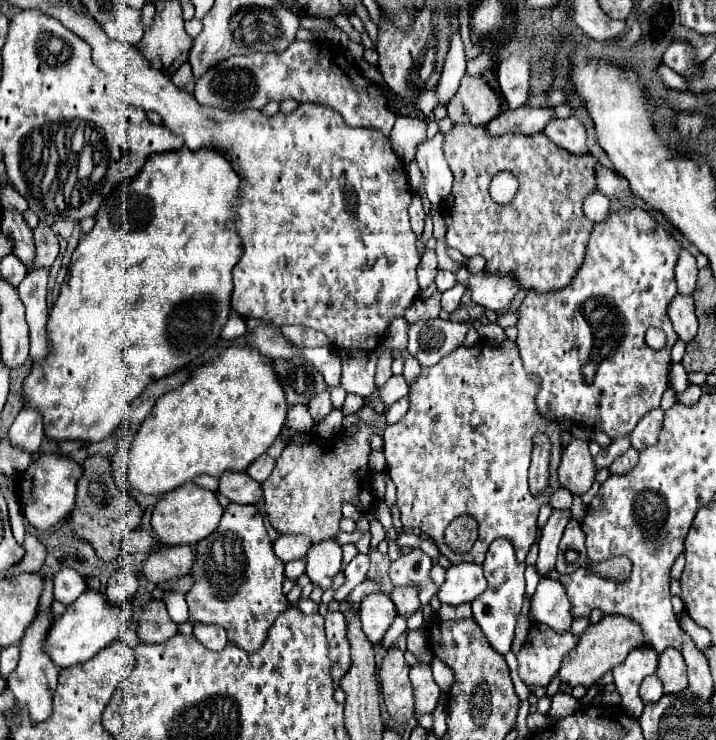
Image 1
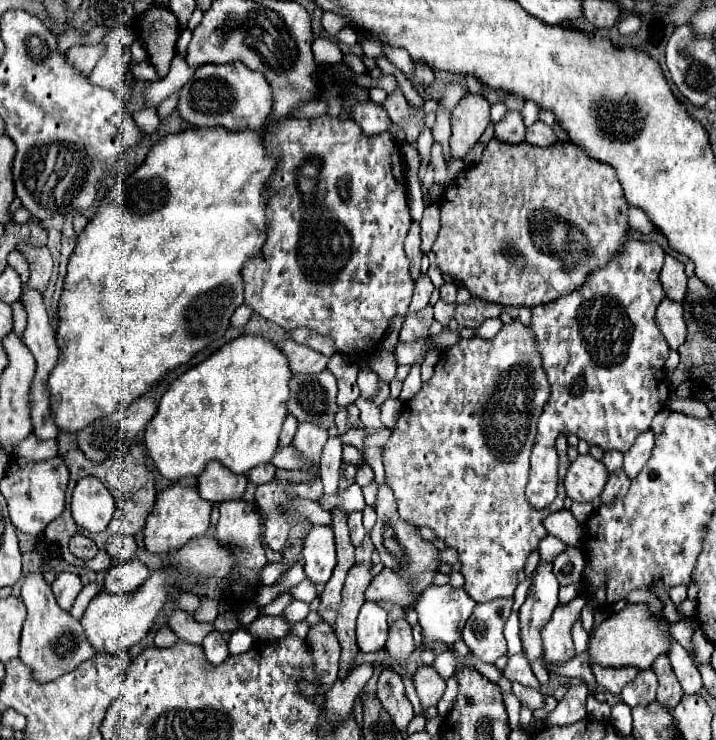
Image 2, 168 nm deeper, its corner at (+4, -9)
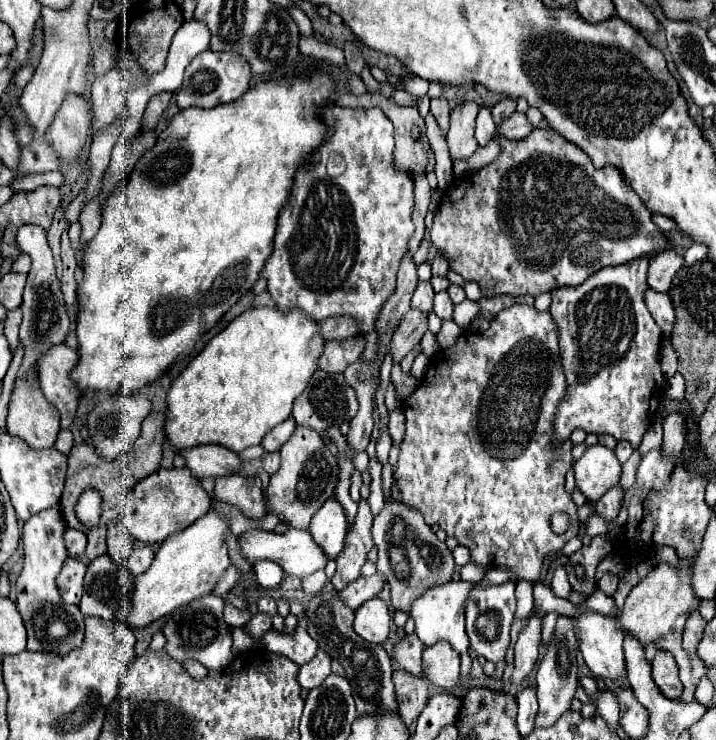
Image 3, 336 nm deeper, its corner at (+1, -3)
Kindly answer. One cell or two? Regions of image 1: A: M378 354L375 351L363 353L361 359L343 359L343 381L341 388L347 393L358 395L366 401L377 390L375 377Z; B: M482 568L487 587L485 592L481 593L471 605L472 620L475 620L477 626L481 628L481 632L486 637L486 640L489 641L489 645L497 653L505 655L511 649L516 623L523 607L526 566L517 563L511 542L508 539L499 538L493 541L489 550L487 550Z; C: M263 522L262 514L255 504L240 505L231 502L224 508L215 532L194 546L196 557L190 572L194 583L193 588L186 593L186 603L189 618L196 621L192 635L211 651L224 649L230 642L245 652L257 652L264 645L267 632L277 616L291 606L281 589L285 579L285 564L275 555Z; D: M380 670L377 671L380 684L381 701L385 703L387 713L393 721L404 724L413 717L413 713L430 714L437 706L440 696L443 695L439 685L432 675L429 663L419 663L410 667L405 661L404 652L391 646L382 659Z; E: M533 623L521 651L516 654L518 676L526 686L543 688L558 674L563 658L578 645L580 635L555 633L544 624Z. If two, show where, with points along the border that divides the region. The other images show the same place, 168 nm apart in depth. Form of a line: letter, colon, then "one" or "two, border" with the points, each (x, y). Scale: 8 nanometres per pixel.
A: one
B: one
C: two, border (196, 622), (218, 624), (226, 632), (228, 641)
D: two, border (410, 667), (408, 677), (414, 698), (415, 711)
E: one

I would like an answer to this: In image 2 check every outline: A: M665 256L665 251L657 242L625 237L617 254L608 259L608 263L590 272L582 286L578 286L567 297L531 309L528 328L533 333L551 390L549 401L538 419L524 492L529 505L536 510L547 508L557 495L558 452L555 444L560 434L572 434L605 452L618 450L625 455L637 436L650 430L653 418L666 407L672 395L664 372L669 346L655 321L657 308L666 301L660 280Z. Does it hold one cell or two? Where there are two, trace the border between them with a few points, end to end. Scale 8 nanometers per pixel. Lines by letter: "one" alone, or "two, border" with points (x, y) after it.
A: one

